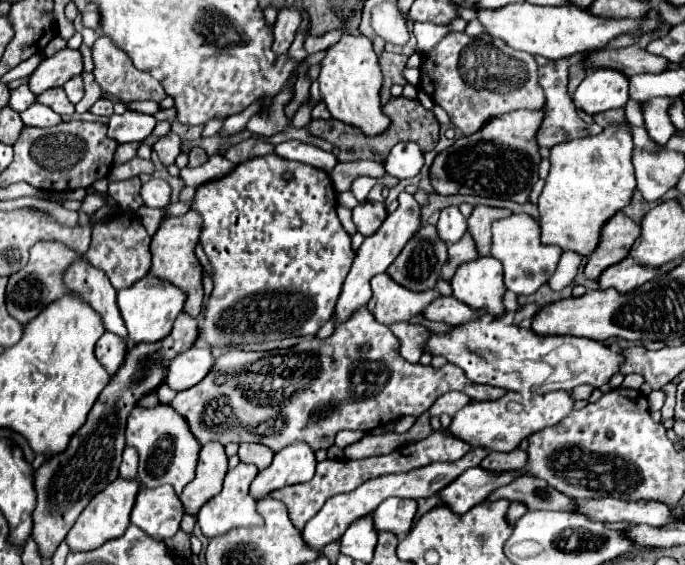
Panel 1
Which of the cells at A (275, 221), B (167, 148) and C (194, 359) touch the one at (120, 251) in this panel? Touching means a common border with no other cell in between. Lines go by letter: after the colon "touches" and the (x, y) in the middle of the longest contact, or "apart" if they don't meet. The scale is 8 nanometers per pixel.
A: apart
B: apart
C: apart

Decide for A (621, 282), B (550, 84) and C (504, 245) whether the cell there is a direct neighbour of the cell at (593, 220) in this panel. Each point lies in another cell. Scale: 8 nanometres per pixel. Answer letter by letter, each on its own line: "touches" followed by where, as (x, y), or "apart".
A: apart
B: touches (569, 140)
C: touches (546, 243)

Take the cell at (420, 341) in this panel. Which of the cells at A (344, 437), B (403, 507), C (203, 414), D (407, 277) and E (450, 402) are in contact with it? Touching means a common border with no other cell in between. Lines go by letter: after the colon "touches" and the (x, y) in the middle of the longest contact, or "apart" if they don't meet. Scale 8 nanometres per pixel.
A: apart
B: apart
C: touches (399, 347)
D: apart
E: apart

